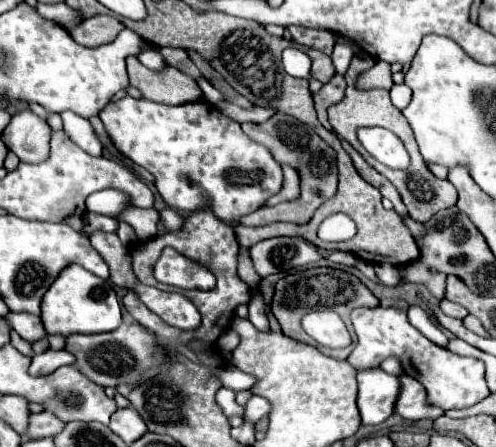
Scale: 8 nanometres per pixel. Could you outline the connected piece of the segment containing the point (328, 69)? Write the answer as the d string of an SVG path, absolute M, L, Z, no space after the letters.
M302 46L300 50L306 52L310 56L310 60L312 60L312 78L318 78L320 82L328 82L336 74L334 64L326 54L322 54L322 52L314 50L314 48L306 48L306 46Z

